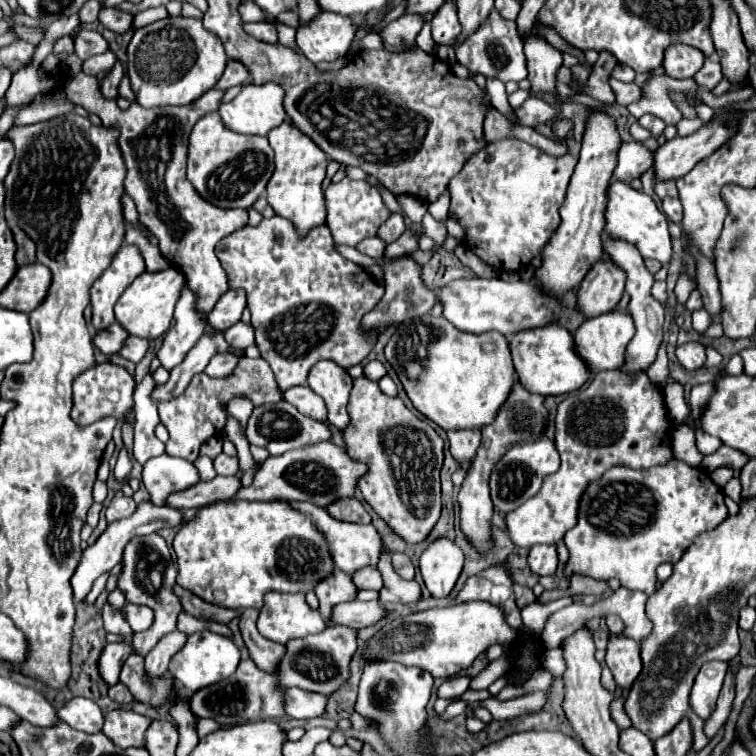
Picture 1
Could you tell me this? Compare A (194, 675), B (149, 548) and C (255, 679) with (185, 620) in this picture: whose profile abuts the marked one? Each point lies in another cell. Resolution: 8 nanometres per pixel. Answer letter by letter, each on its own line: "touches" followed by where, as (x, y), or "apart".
A: touches (210, 631)
B: touches (177, 618)
C: apart

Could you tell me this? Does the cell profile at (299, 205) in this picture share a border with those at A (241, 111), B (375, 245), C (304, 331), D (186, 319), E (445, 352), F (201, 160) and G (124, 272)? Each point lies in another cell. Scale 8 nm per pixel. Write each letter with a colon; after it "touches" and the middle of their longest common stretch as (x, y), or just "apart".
A: touches (275, 126)
B: apart
C: touches (296, 227)
D: apart
E: apart
F: touches (274, 162)
G: apart

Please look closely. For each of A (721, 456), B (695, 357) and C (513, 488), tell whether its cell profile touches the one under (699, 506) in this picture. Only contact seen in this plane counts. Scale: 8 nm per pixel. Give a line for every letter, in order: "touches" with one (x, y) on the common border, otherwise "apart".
A: touches (704, 470)
B: apart
C: apart

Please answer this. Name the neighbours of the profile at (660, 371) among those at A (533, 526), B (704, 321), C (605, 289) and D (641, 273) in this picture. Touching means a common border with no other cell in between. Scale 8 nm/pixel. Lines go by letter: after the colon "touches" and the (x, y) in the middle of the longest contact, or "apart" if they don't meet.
A: touches (653, 383)
B: apart
C: apart
D: touches (656, 356)

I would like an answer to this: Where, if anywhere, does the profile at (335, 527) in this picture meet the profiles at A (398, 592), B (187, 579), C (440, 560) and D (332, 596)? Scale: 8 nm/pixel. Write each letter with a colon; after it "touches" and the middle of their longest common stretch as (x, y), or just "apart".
A: touches (378, 557)
B: touches (315, 529)
C: apart
D: touches (343, 571)

